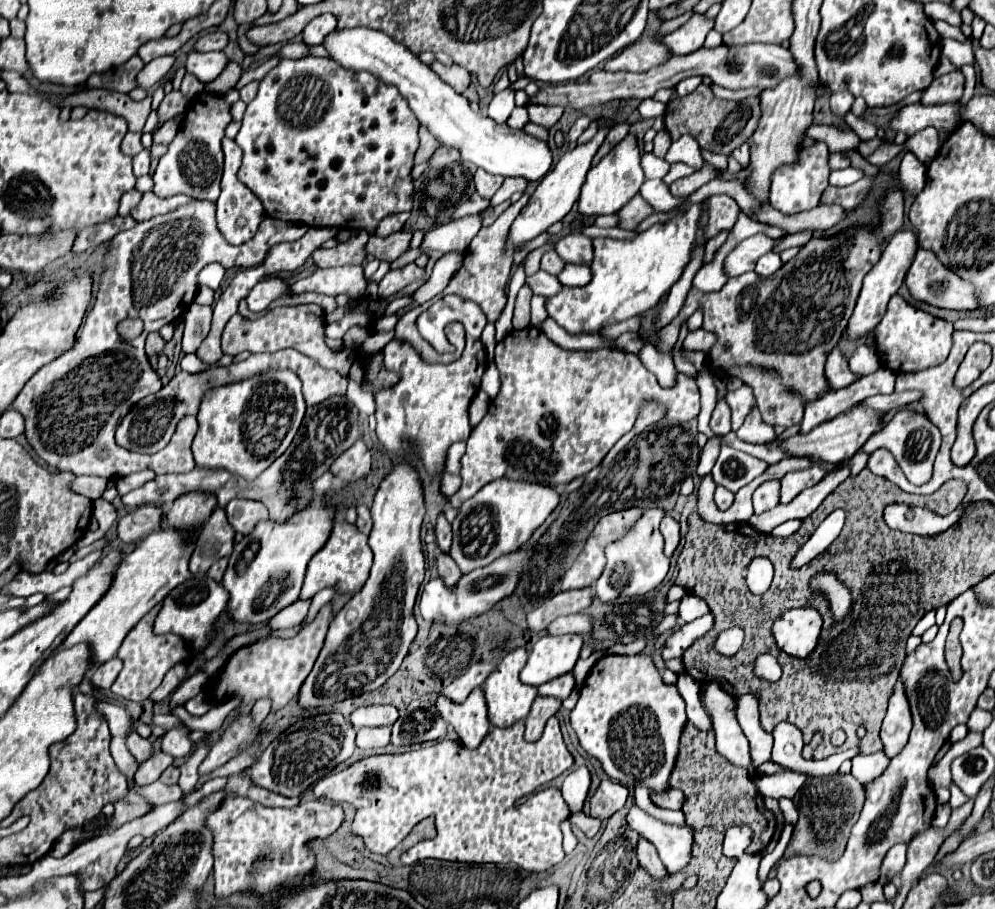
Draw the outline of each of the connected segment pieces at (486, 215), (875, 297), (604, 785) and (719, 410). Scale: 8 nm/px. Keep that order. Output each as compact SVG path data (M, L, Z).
M505 200L505 202L501 202L501 204L495 206L495 208L487 208L487 210L483 212L483 226L493 224L493 222L501 216L501 212L503 212L505 208L509 208L509 204L511 204L511 200Z
M899 230L899 232L893 234L893 238L889 240L887 248L883 250L879 262L873 266L873 270L863 280L863 288L861 288L857 306L855 306L853 316L849 320L849 326L847 326L847 334L849 334L851 340L857 340L859 334L867 336L881 322L881 318L883 318L883 314L887 310L887 302L899 290L899 286L903 284L905 274L907 274L907 270L909 270L909 266L911 266L911 262L915 258L917 248L919 248L917 234L913 230Z
M609 778L601 780L597 792L589 800L589 816L607 820L609 816L613 816L617 810L625 806L627 796L629 796L629 790L623 784L613 782Z
M719 400L713 416L711 416L711 430L719 436L725 436L731 432L731 418L729 418L729 406L725 400Z

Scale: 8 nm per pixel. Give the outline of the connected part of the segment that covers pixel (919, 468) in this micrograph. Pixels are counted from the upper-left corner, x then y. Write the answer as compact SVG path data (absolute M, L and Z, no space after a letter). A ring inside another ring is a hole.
M898 409L886 413L885 418L883 418L883 424L889 424L885 426L885 430L883 430L881 434L875 434L875 438L871 438L871 440L861 448L861 452L875 452L875 450L879 450L879 448L889 450L889 452L895 456L895 460L897 460L899 468L903 470L905 478L907 478L911 484L921 486L921 484L925 484L925 482L931 480L933 462L935 462L935 456L937 456L939 446L941 446L941 432L937 430L937 426L935 426L931 420L927 420L927 418L923 418L923 416L917 416L917 414L905 412L905 410L903 410L903 412L897 411Z

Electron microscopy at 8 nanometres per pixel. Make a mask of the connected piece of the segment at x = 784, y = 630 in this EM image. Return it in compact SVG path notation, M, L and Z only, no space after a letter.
M791 608L783 612L773 624L773 638L781 652L793 658L807 658L823 628L823 618L815 608Z

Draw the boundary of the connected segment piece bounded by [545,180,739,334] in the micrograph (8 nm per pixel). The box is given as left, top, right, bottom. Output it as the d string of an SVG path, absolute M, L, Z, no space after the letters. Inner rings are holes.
M647 180L641 186L641 196L647 200L655 214L663 212L671 214L671 218L663 224L651 226L631 240L593 238L593 280L585 288L563 288L545 300L549 318L553 318L567 332L597 334L607 324L633 318L657 306L669 288L681 278L683 268L689 264L697 246L697 230L703 228L703 242L709 242L721 230L731 232L739 216L737 202L727 194L709 196L707 200L691 204L687 210L683 210L685 198L671 196L669 188L661 180ZM703 214L709 214L705 226L701 224Z

